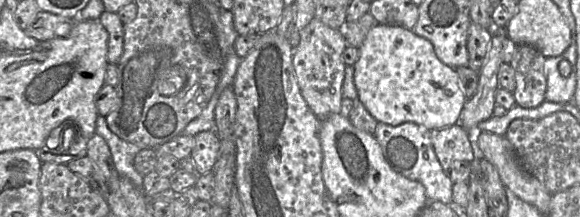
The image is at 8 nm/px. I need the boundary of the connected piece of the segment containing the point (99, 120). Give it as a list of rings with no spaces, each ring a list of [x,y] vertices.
[[[102,115],[96,118],[95,133],[106,141],[112,156],[113,163],[120,177],[128,178],[137,188],[143,188],[143,176],[134,168],[135,155],[145,145],[138,145],[119,138],[108,127],[106,119]]]

